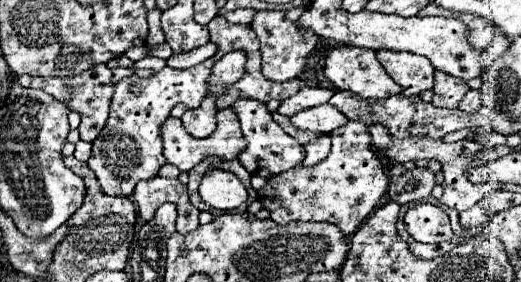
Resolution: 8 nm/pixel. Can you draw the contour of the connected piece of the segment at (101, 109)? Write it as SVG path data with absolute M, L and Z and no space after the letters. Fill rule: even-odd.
M99 64L95 68L89 68L87 72L81 72L77 76L69 76L69 78L35 78L35 76L21 75L19 82L25 88L41 88L47 94L51 94L53 98L61 100L69 110L75 110L81 114L81 124L79 124L79 134L83 142L93 142L99 132L103 130L103 124L107 122L109 116L109 104L111 104L111 96L113 96L113 72L107 64ZM67 88L73 88L73 92L67 92Z

